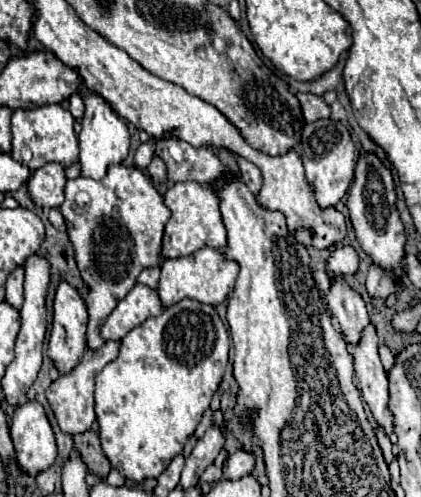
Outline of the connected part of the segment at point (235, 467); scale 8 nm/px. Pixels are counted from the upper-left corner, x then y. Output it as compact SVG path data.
M238 449L236 453L232 453L228 457L228 461L224 463L222 471L224 471L224 477L226 479L238 479L242 477L244 473L250 473L254 469L254 463L256 463L256 455L254 453L248 453L244 449Z

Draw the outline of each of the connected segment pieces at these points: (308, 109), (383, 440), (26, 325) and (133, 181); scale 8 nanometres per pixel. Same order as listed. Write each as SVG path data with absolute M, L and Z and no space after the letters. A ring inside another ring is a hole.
M298 93L296 95L302 107L302 115L306 123L318 121L318 119L328 119L330 117L330 107L324 103L324 99L312 95L312 93Z
M378 426L375 429L375 434L377 437L378 445L382 450L384 459L386 463L390 465L394 457L392 454L392 443L382 427Z
M34 255L28 257L26 263L26 281L24 281L24 305L20 309L20 317L22 317L22 329L18 333L16 339L16 355L14 361L6 367L6 373L2 377L2 391L4 391L4 401L12 407L18 405L20 397L32 387L32 383L36 381L36 375L42 367L42 347L44 347L44 337L46 337L46 307L44 307L44 297L46 297L46 289L50 283L50 267L46 265L46 261L42 261L42 257Z
M118 163L110 165L100 181L90 177L68 179L60 213L66 219L66 233L74 249L80 277L86 285L82 297L90 315L88 347L100 349L104 345L100 327L106 317L114 311L118 301L132 291L144 269L158 267L164 261L162 239L172 211L164 205L162 195L142 169Z

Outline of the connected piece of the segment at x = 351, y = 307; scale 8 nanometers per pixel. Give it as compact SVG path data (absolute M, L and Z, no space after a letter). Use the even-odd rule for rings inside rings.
M336 281L326 295L328 307L336 317L346 343L358 345L362 339L362 331L370 325L370 317L366 313L362 297L344 281Z

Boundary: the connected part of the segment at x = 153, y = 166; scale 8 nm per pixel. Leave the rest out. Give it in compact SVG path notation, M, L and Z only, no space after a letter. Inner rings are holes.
M158 155L152 157L152 163L148 165L148 173L152 175L154 181L164 181L166 179L166 165Z

